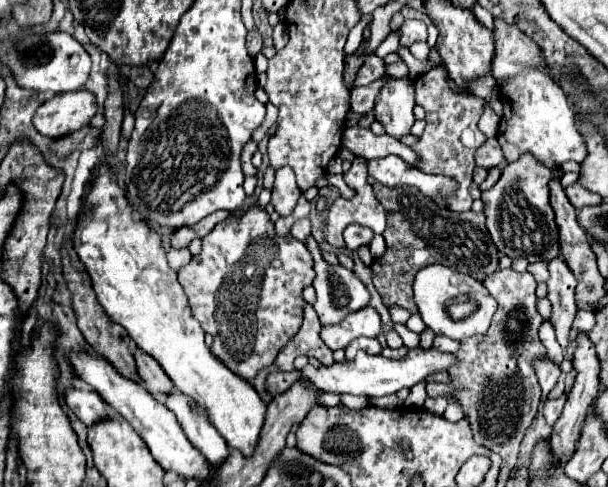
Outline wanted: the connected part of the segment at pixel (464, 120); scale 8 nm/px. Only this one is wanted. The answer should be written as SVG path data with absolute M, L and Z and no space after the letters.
M431 68L415 80L415 96L417 104L425 108L425 132L411 146L411 150L419 156L417 168L427 174L443 174L457 180L457 190L449 198L445 198L445 206L453 212L471 210L471 194L469 184L473 182L473 154L487 140L485 134L477 128L477 122L483 114L485 100L473 98L467 94L457 94L447 84L447 74L443 68Z

